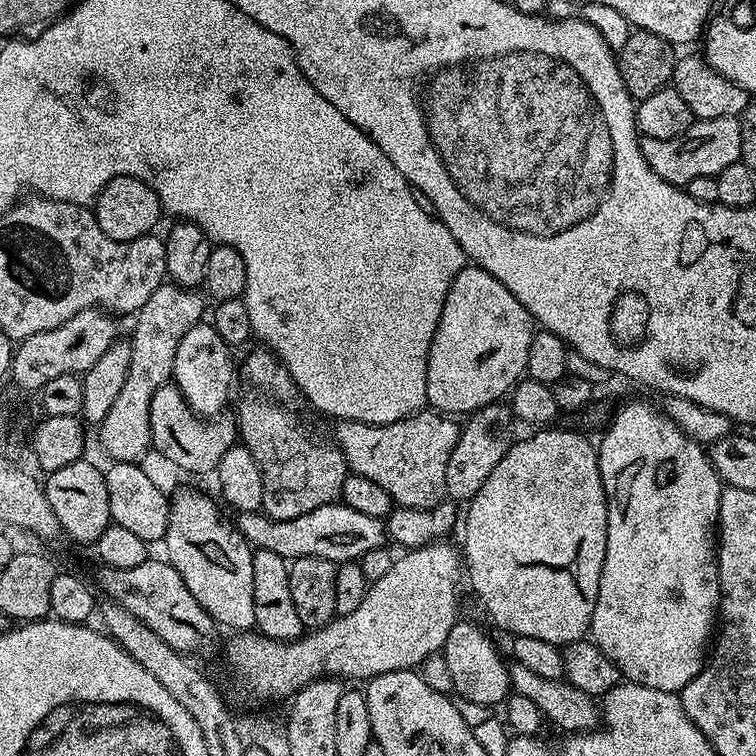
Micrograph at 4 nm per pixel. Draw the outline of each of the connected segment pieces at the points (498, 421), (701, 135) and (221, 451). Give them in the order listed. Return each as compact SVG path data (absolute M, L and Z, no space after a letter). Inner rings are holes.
M507 403L488 404L471 413L465 420L468 421L463 421L460 437L450 454L450 462L446 462L446 493L456 502L470 501L474 494L478 494L478 490L482 490L482 482L490 478L490 470L494 470L494 466L502 462L502 458L514 443L514 417Z
M735 116L713 120L693 119L690 127L678 134L678 138L640 136L642 158L646 158L646 166L650 166L658 178L666 178L666 182L677 186L686 186L694 178L716 177L722 170L726 170L726 166L741 163L744 132L740 129L740 123Z
M169 382L161 386L154 394L150 406L150 428L152 434L152 448L160 451L170 463L184 472L208 472L215 473L218 462L222 462L224 455L229 452L238 440L238 428L225 418L205 418L198 416L196 411L186 402L186 398L180 393L175 383Z

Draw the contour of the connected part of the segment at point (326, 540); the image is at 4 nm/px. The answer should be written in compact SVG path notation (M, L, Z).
M343 502L318 506L310 510L310 514L302 514L293 520L272 520L263 511L241 512L238 527L253 549L265 548L287 561L326 558L339 566L359 561L368 551L389 543L384 520L370 518L370 514L358 514L358 510L350 510Z

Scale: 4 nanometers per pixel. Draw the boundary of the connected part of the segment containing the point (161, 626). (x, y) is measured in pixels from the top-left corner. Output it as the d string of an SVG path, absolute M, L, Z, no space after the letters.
M149 558L142 566L134 566L131 570L118 570L107 566L101 567L99 591L108 595L113 604L120 604L134 618L146 622L162 642L174 646L174 650L185 654L200 652L212 644L212 639L218 633L218 625L212 616L202 606L198 606L198 598L190 594L186 582L182 582L182 574L174 570L167 559Z

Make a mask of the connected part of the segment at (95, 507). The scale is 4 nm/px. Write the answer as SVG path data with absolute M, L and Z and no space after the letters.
M82 458L78 462L70 462L70 466L62 466L62 470L47 473L42 485L62 532L80 544L95 545L96 540L102 538L102 530L112 523L104 472L96 469L88 458Z

